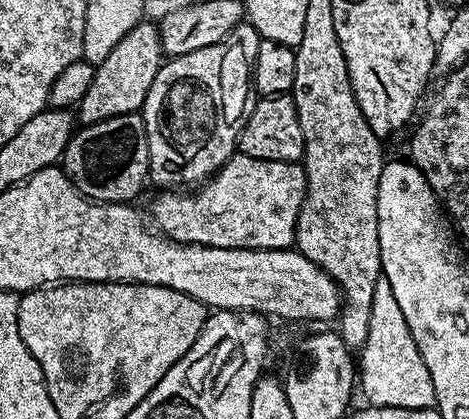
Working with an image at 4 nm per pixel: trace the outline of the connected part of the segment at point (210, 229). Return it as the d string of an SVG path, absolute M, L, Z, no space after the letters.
M236 151L197 191L160 194L151 205L151 217L154 228L170 241L218 249L290 249L307 194L307 176L302 164L253 159Z

